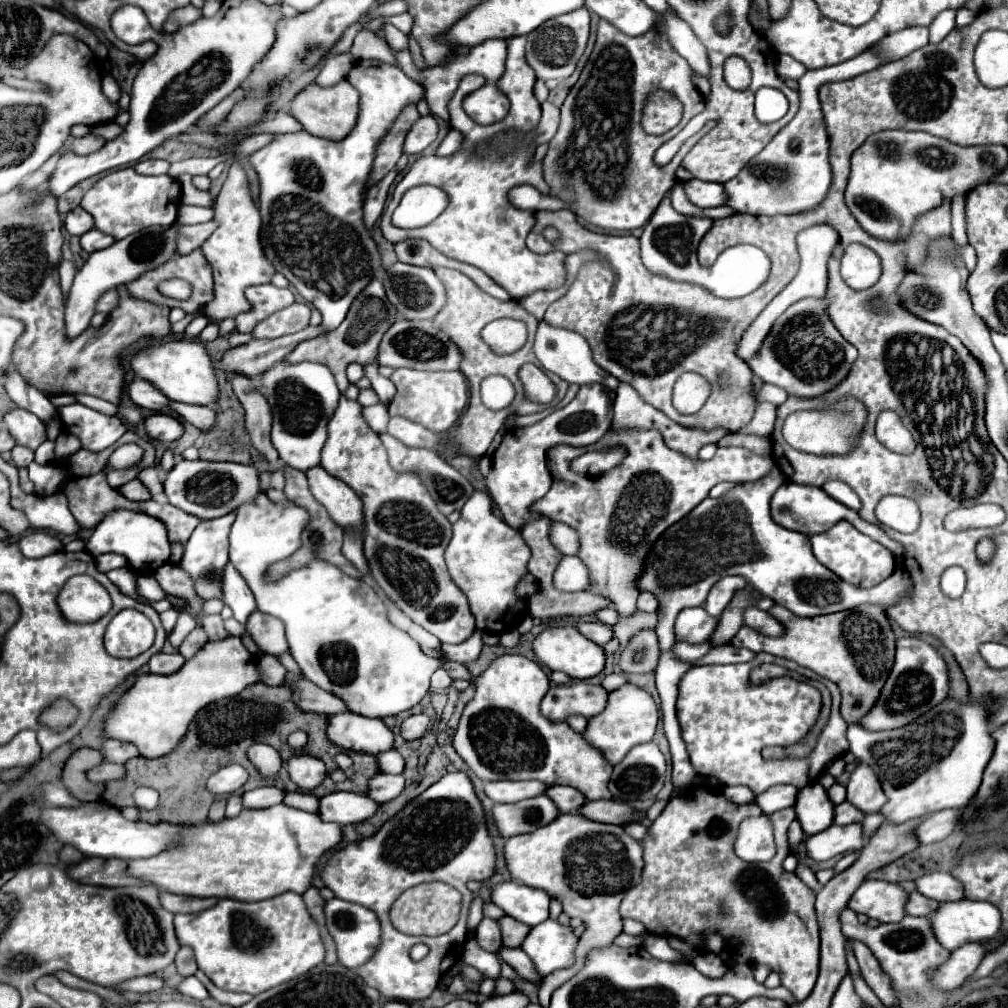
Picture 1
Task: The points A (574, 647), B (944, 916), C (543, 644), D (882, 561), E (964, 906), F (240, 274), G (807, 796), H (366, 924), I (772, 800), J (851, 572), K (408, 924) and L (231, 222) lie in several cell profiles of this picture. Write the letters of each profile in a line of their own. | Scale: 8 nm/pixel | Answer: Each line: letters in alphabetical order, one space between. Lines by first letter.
A C
B E
D J
F L
G
H
I
K

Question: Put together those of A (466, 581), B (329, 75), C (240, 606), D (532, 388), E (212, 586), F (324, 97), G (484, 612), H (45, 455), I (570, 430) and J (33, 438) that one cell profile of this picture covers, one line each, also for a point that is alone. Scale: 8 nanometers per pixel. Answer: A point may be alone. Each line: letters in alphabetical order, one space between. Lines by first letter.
A G
B
C
D
E
F
H
I
J

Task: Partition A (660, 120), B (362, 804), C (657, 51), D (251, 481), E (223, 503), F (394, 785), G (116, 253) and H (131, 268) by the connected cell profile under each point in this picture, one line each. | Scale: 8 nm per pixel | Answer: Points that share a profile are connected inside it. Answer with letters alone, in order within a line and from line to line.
A
B
C
D E
F
G H

